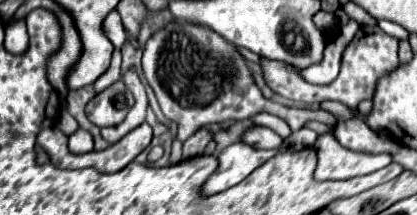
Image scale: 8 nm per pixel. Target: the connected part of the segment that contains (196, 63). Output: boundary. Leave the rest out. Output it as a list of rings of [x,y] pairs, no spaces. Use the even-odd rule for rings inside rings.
[[[185,20],[167,24],[147,42],[143,50],[143,72],[159,100],[163,114],[177,124],[177,138],[181,142],[185,142],[201,126],[225,120],[247,120],[259,112],[269,112],[283,118],[293,132],[299,130],[307,120],[319,120],[329,126],[337,124],[335,116],[329,112],[289,108],[263,98],[235,46],[205,26],[193,26]]]

